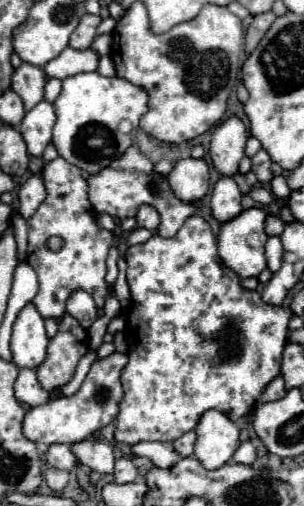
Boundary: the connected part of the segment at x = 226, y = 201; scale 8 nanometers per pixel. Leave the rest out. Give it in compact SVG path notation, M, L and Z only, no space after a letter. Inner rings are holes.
M221 176L211 194L211 210L219 222L231 220L235 214L243 210L241 206L241 190L233 178Z

